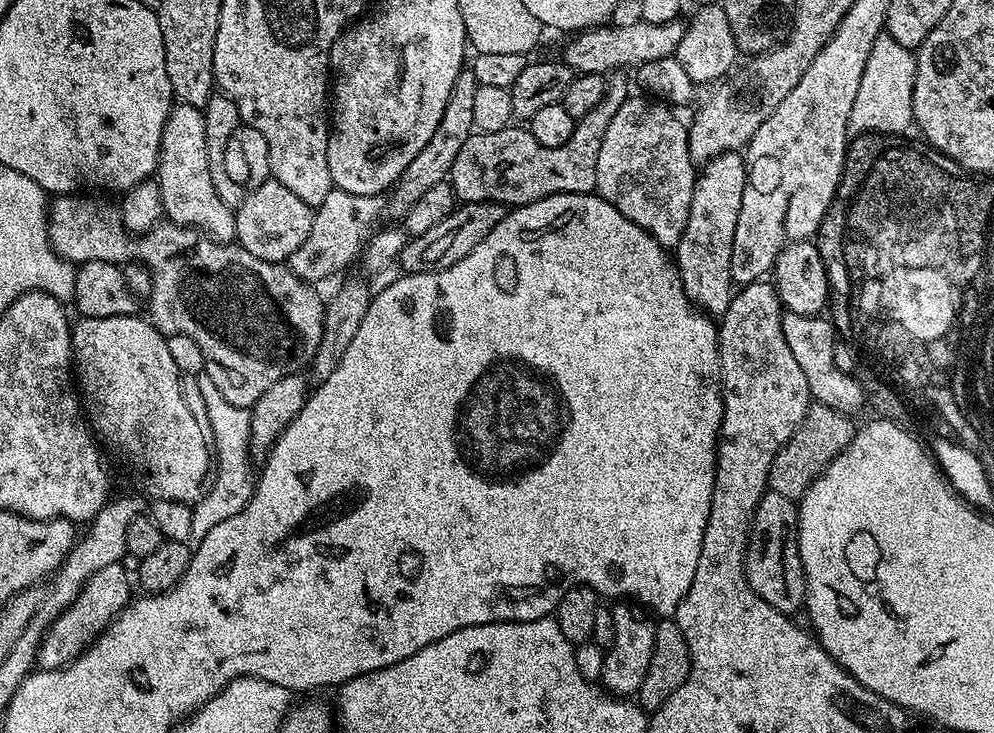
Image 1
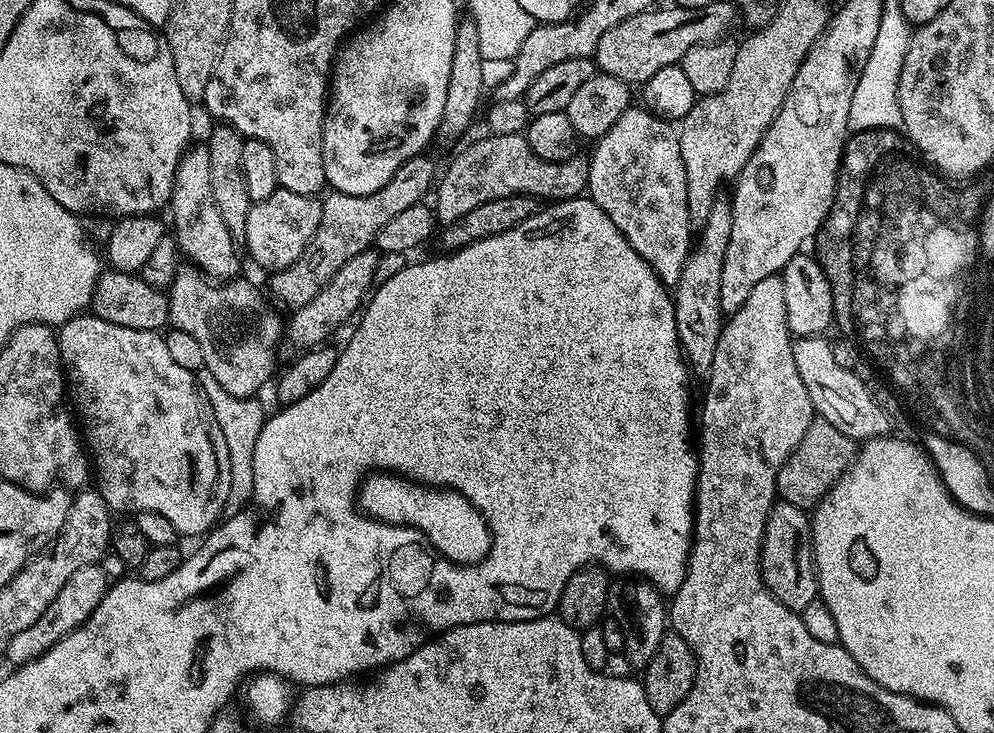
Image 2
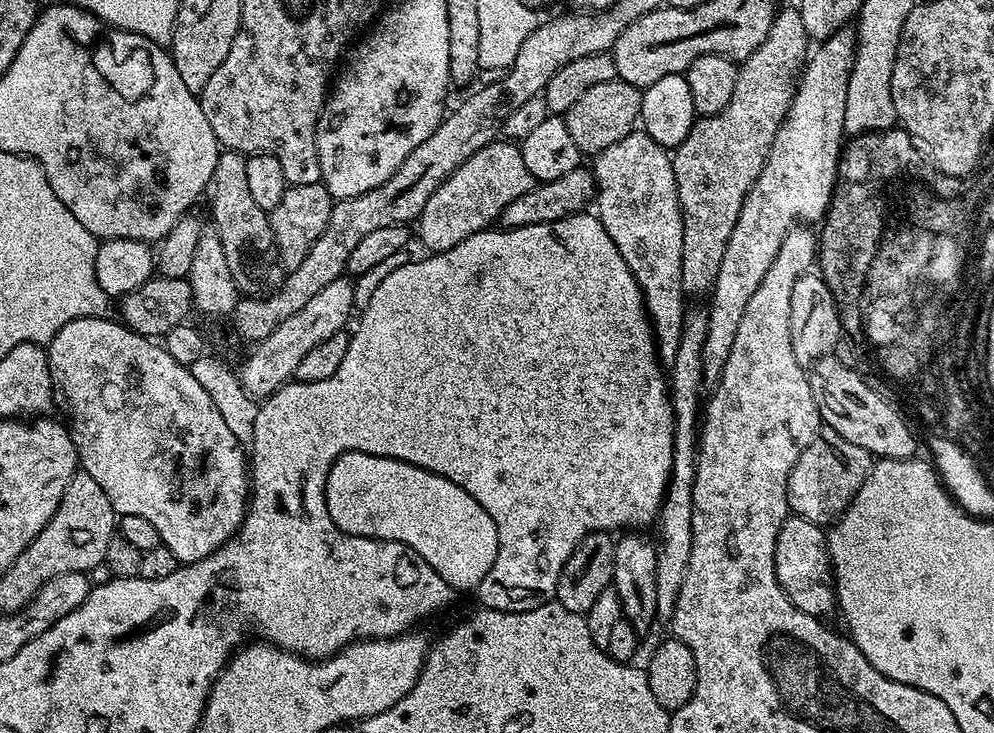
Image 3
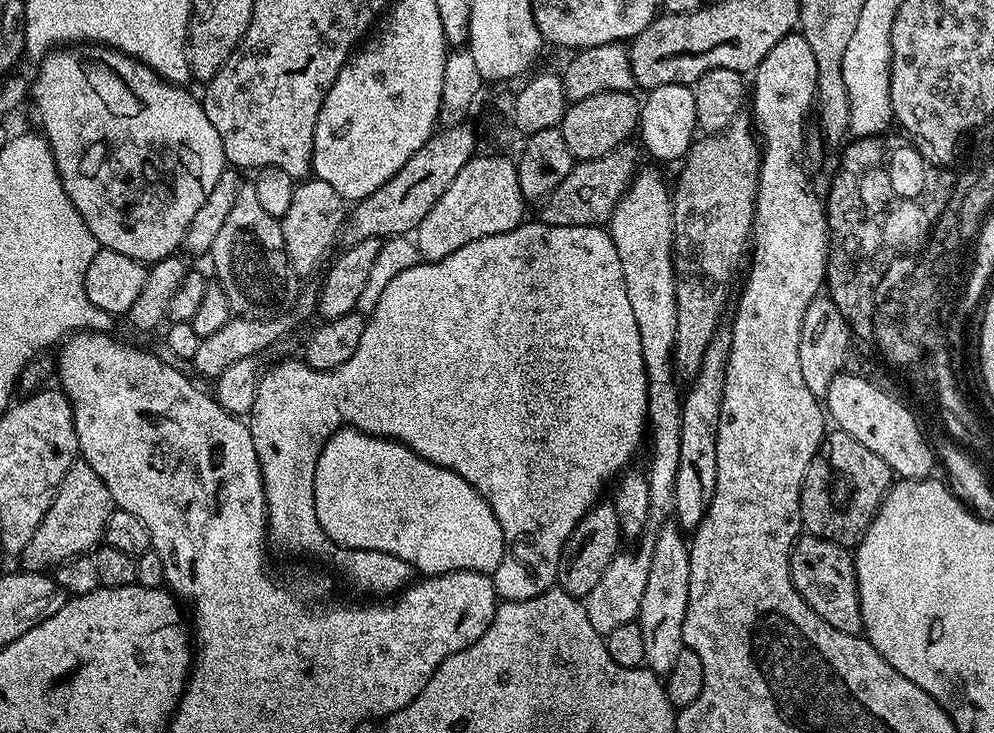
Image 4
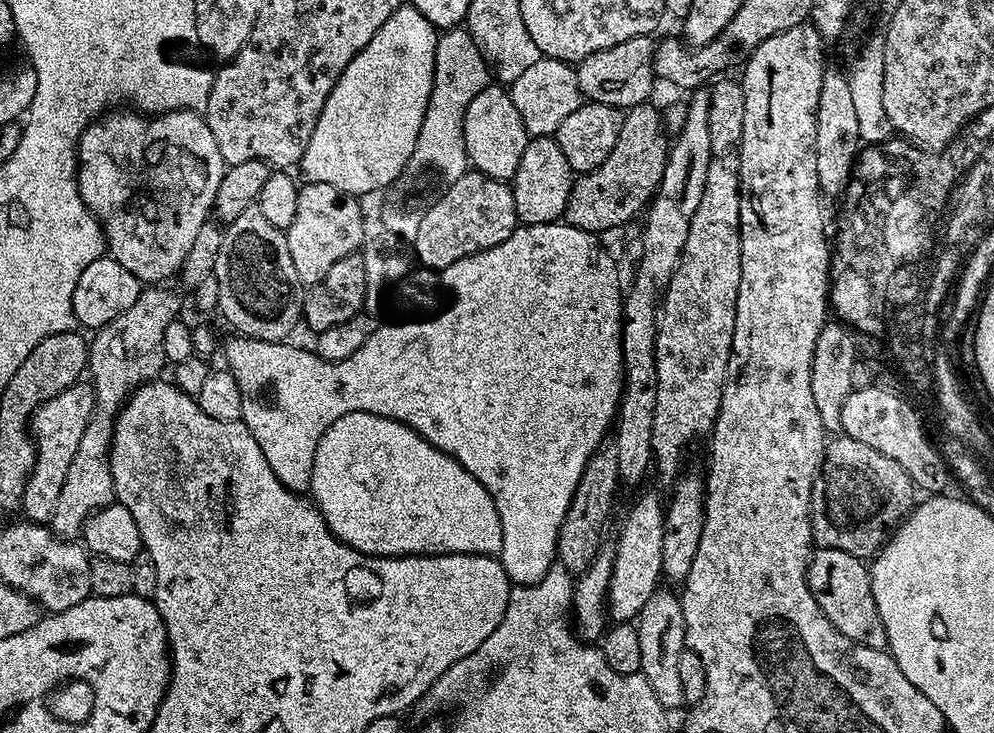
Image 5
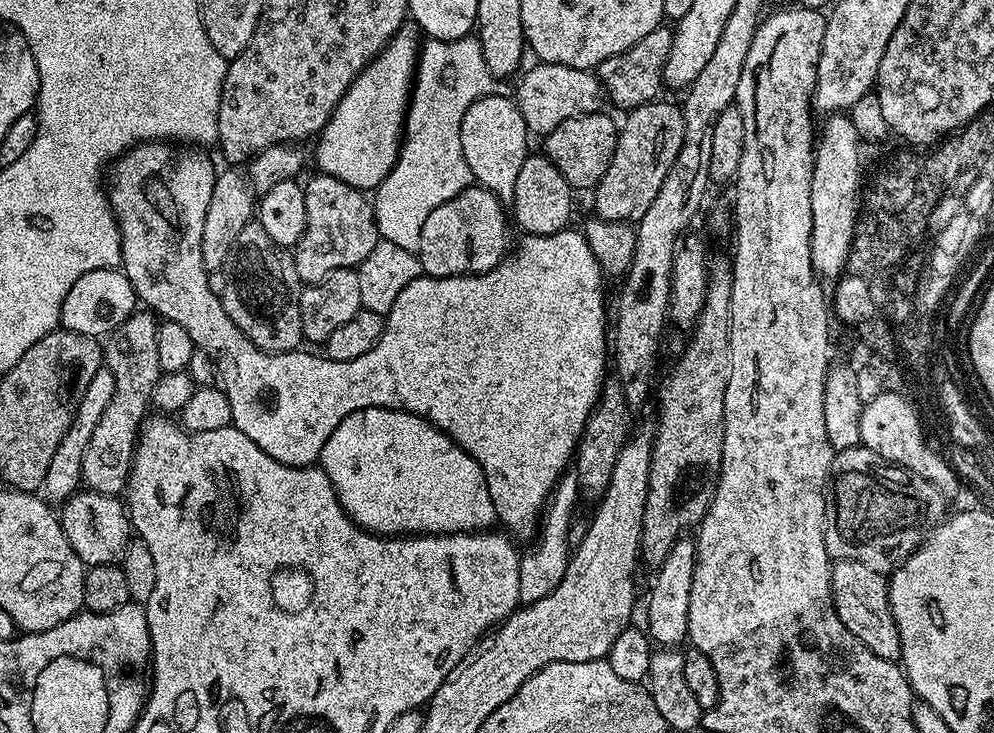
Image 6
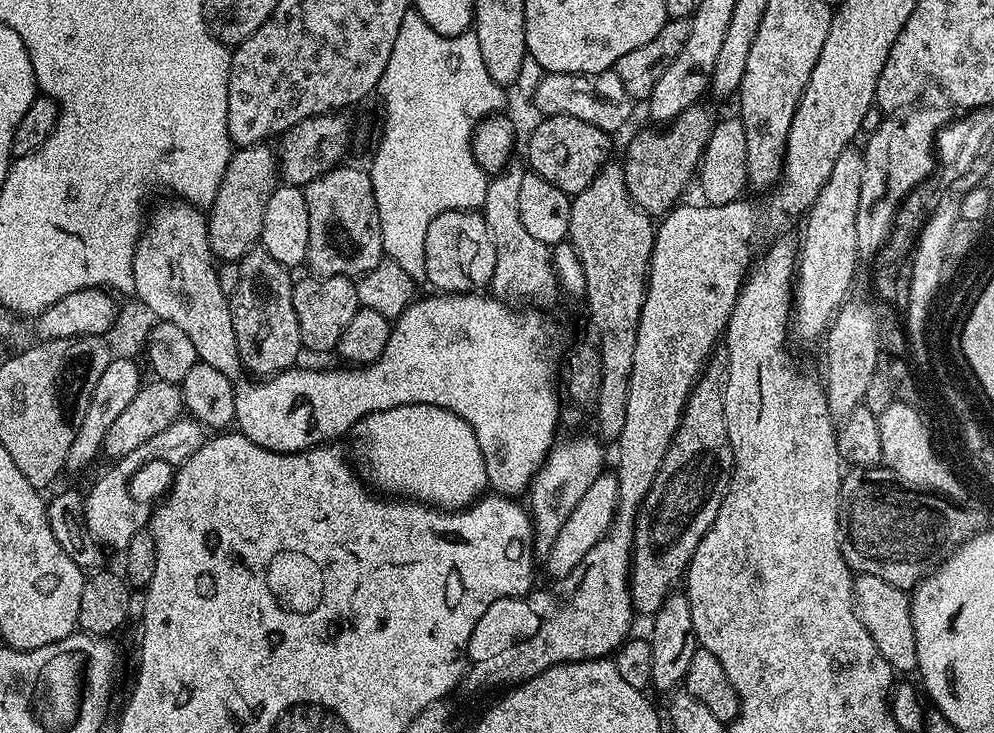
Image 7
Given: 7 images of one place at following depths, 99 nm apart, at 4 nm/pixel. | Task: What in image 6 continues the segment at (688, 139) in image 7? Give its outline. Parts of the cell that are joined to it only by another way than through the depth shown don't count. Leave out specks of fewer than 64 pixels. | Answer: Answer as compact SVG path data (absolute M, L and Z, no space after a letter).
M657 98L631 109L625 116L628 117L624 124L622 120L618 128L610 170L594 189L595 215L619 224L639 222L642 214L650 210L650 202L658 198L658 190L662 190L662 182L666 182L666 174L670 174L670 166L678 158L678 150L682 150L684 137L684 114L679 103L667 104L664 98Z

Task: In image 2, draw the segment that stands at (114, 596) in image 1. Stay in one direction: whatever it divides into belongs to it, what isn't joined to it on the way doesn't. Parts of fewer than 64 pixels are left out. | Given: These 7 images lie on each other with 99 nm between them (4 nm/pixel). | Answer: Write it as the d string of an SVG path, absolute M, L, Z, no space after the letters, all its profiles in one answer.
M100 564L82 566L82 570L77 570L66 582L66 586L62 586L62 590L58 590L58 598L54 598L54 602L50 602L50 606L46 606L46 614L42 614L42 618L38 618L38 622L34 622L34 626L22 630L22 634L14 634L6 657L7 663L10 662L9 665L19 666L38 659L42 654L46 654L46 650L50 650L50 646L54 646L54 642L66 638L66 634L70 634L75 628L82 626L86 622L86 618L90 618L90 614L94 614L98 602L102 602L102 598L110 587L110 579L108 580L107 574L102 569Z

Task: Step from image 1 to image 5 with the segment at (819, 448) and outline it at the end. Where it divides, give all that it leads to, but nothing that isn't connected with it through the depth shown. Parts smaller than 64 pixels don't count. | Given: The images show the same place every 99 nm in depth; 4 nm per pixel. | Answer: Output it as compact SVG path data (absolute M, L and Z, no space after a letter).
M833 435L825 443L824 461L812 487L812 539L821 548L875 557L912 511L916 495L910 474L894 458L886 458L849 436Z

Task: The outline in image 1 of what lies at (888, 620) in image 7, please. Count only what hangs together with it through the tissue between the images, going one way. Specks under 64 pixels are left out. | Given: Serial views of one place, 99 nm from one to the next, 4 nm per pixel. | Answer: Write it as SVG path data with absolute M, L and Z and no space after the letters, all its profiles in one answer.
M771 490L761 496L756 513L752 515L752 530L748 533L748 555L746 557L746 578L750 590L770 602L774 610L785 614L796 614L806 604L808 591L804 567L798 546L798 518L800 509L797 501L782 498Z

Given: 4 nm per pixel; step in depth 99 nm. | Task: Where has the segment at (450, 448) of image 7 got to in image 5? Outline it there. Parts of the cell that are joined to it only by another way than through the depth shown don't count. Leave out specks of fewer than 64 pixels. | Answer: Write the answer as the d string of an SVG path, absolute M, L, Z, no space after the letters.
M351 412L342 414L326 434L318 442L318 450L314 450L314 470L310 485L310 499L322 514L326 526L346 546L358 550L367 556L449 556L450 554L478 554L479 556L499 557L504 545L502 522L498 518L498 510L494 510L494 502L490 494L486 494L486 486L467 472L461 464L441 448L435 448L427 436L419 436L410 426L402 422L394 422L390 418L382 418L373 412Z

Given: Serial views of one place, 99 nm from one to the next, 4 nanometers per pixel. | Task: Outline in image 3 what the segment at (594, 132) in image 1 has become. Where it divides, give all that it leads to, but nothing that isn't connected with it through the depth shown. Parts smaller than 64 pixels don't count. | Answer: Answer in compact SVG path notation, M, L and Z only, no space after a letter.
M507 138L491 140L482 146L482 150L470 154L470 158L466 158L466 162L430 194L430 202L422 206L418 221L421 242L428 247L429 253L435 254L491 229L499 221L502 210L506 210L514 198L522 198L522 194L529 192L533 183L534 177L522 162L519 147Z

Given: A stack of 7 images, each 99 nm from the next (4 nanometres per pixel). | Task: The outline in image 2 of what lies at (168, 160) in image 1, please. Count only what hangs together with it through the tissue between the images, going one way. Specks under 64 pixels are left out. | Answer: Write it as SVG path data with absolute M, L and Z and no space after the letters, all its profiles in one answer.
M207 143L189 147L176 171L176 185L172 187L172 228L177 248L209 281L227 282L237 275L240 256L218 206L214 206L214 190L210 186L210 154Z

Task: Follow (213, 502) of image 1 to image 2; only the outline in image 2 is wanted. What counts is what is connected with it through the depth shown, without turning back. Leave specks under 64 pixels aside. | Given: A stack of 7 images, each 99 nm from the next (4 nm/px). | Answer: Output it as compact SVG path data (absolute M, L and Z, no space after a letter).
M206 367L201 368L197 374L197 385L201 388L205 398L212 410L212 414L222 430L222 438L226 448L224 454L230 458L231 486L230 494L227 496L227 504L224 513L227 517L241 511L252 499L254 490L254 449L257 446L258 434L266 419L257 397L240 397L223 390L214 374Z

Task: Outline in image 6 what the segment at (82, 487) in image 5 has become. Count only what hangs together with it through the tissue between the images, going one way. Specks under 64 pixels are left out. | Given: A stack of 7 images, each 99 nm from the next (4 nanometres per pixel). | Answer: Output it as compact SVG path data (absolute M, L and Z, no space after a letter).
M137 310L122 326L108 333L102 344L103 367L114 374L114 398L106 406L90 446L86 446L82 458L80 479L85 489L119 497L128 487L128 472L132 469L132 455L136 452L136 438L152 402L152 391L158 382L161 370L158 366L158 320L151 311Z

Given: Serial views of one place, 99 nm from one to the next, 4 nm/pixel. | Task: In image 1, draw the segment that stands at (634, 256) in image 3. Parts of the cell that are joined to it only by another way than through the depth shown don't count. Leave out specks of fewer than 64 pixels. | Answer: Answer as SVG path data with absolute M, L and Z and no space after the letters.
M630 96L624 100L606 128L606 135L598 152L596 192L626 215L626 218L651 233L659 244L665 248L674 248L685 232L698 172L690 158L687 125L672 114L667 105L642 97L644 98Z

